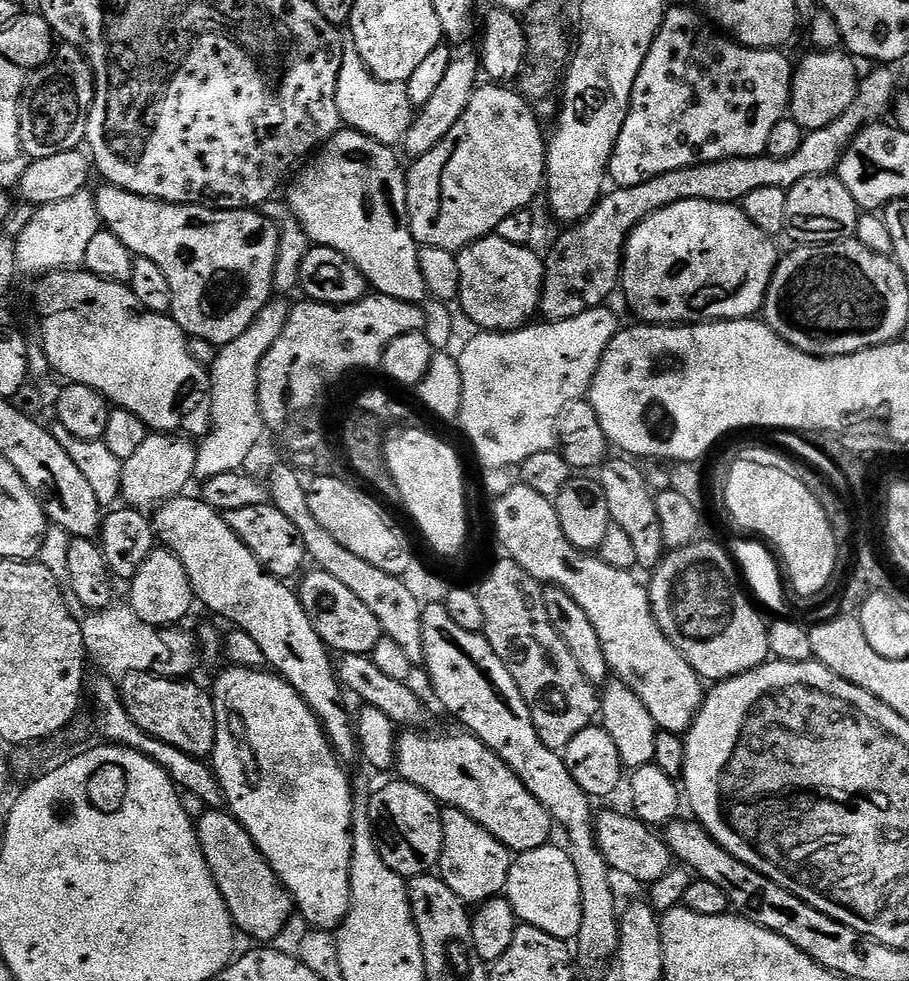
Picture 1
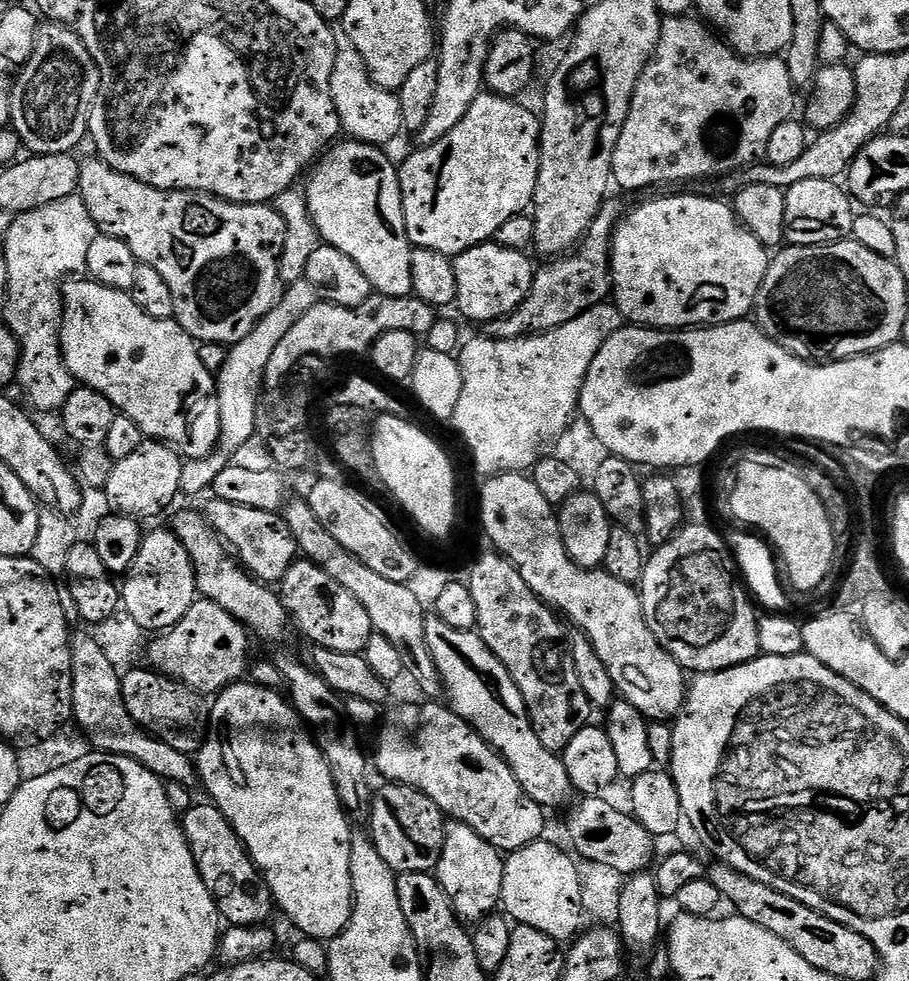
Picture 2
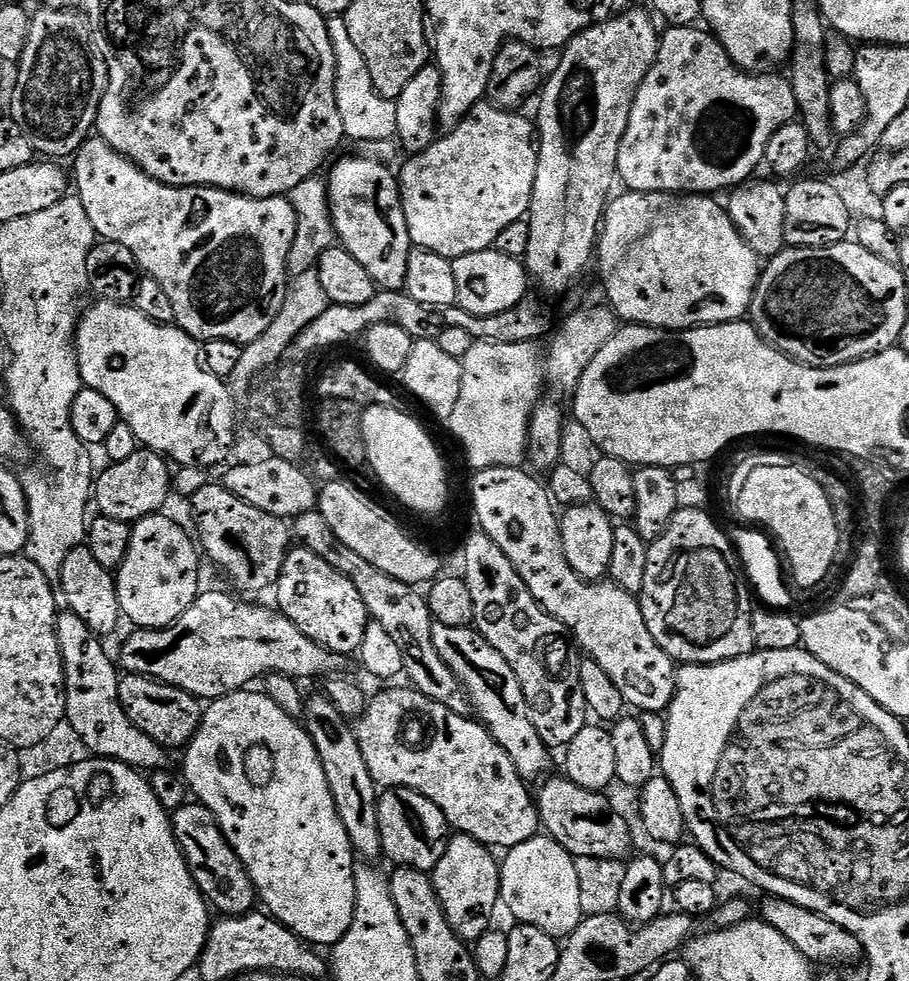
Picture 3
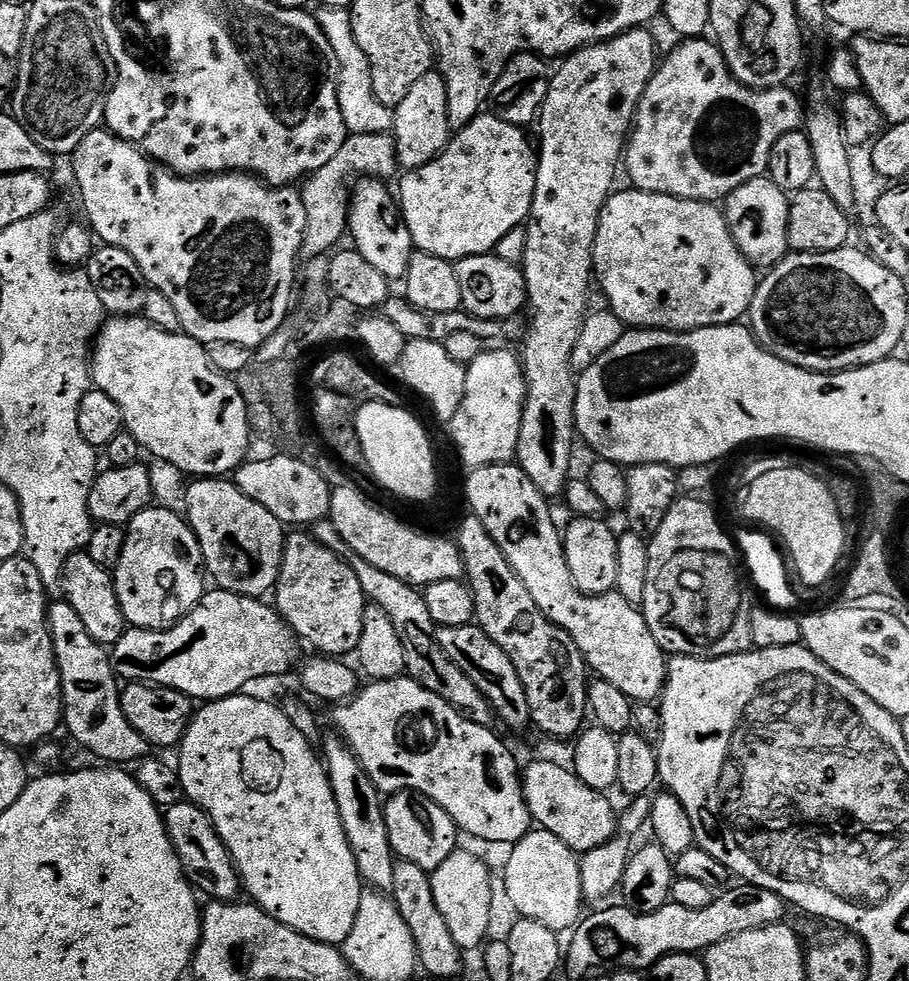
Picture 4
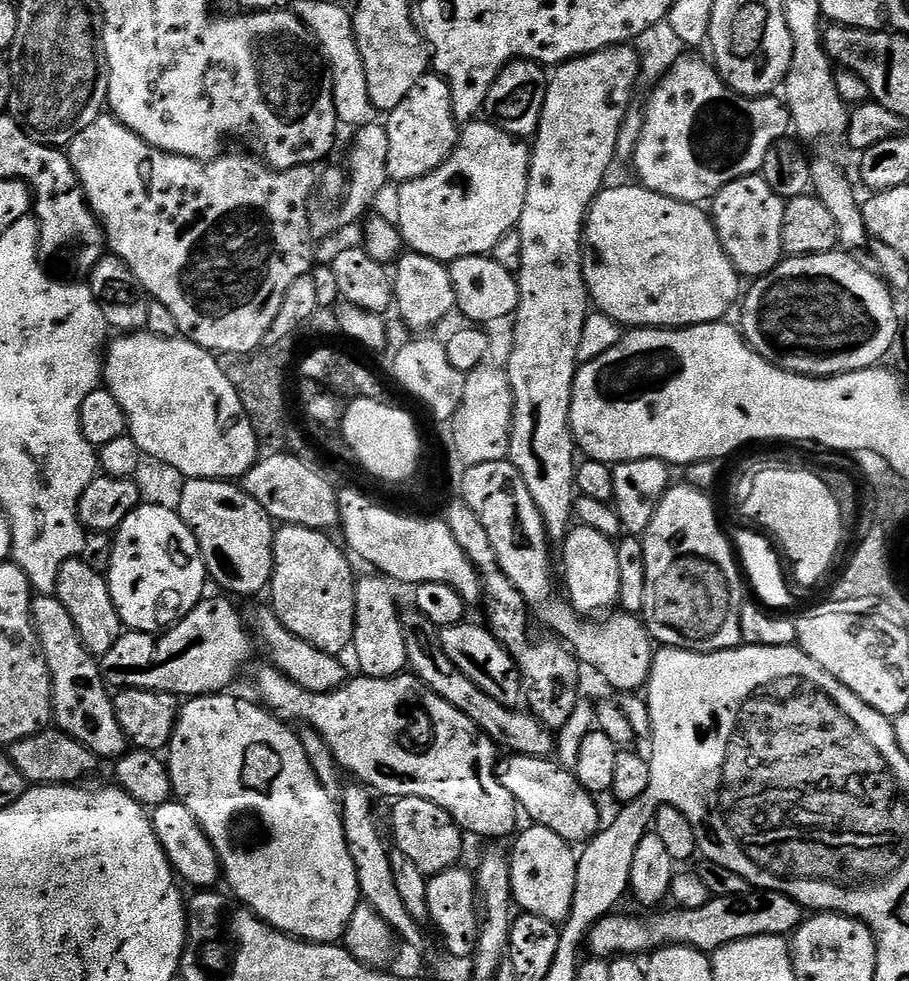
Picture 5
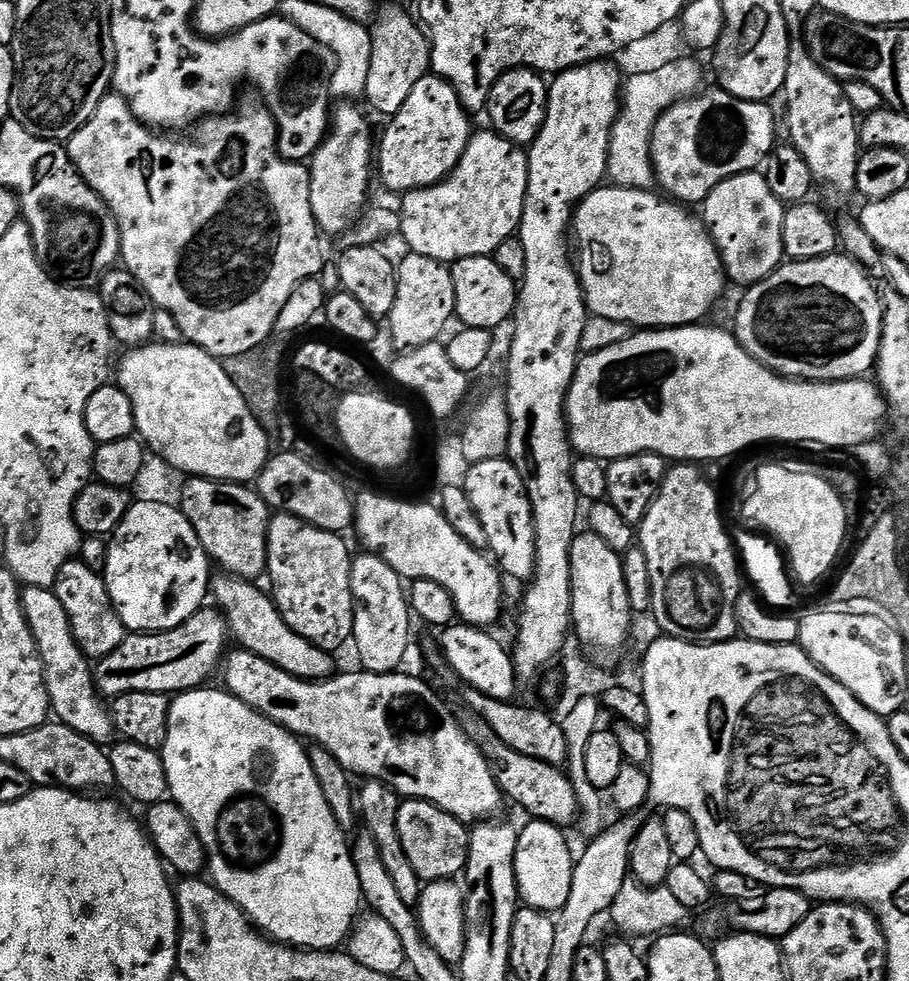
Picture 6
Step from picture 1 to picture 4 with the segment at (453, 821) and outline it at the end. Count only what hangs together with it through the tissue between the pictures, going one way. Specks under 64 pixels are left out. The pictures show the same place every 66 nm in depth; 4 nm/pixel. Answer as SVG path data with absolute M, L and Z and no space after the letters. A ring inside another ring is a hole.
M457 850L430 873L434 903L450 930L450 938L460 947L461 953L468 954L485 947L492 928L492 872L472 852Z

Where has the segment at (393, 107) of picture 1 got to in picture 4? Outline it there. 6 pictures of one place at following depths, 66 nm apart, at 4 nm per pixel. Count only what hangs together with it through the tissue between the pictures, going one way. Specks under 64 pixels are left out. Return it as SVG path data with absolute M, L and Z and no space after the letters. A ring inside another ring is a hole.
M320 8L315 13L316 21L330 42L336 59L336 81L338 82L338 106L342 110L342 122L346 122L348 131L354 135L391 133L393 109L382 106L374 94L374 78L370 74L370 62L362 54L362 46L354 38L352 13L347 8Z

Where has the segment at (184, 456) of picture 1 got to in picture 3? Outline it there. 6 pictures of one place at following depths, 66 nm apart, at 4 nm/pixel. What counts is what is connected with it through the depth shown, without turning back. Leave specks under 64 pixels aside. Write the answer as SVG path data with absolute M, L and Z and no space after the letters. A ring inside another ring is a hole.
M137 450L134 454L130 454L130 458L126 458L126 462L109 463L107 467L108 469L101 476L99 473L94 480L94 508L99 515L106 518L118 518L118 522L133 525L137 520L157 515L163 509L160 507L168 500L168 492L170 496L173 491L174 476L171 471L168 473L169 461L165 460L159 452Z

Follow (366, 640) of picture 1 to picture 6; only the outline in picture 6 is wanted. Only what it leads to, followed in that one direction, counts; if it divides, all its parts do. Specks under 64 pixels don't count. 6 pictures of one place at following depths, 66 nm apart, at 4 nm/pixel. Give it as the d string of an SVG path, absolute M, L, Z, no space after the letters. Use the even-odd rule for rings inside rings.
M285 512L273 515L268 522L268 571L267 579L272 579L270 595L276 601L276 608L282 618L306 642L322 650L336 654L344 643L352 640L354 610L352 600L352 561L353 553L348 553L348 544L343 535L315 528L297 516Z

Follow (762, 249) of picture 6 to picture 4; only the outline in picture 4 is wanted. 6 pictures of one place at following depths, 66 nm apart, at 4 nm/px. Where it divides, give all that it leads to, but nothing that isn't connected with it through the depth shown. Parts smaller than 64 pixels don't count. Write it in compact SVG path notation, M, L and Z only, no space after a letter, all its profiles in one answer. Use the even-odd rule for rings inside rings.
M767 175L754 178L750 182L746 182L742 186L738 186L738 190L734 190L723 201L722 211L730 234L734 238L734 242L738 246L738 250L751 262L752 267L757 270L767 270L773 268L775 264L781 264L784 257L789 255L788 247L788 205L790 203L789 193L783 192L778 186L774 186L774 182L768 179Z

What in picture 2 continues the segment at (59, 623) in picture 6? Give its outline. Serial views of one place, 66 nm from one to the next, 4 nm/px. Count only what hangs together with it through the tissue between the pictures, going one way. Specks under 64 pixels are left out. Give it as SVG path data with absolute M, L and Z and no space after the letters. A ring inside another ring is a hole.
M77 631L72 637L72 714L75 725L95 751L125 756L146 766L146 770L169 784L195 789L198 773L193 757L174 750L174 746L166 746L166 742L157 740L151 732L145 732L136 724L134 718L130 718L120 689L121 679L121 673L110 664L93 637L87 631Z

